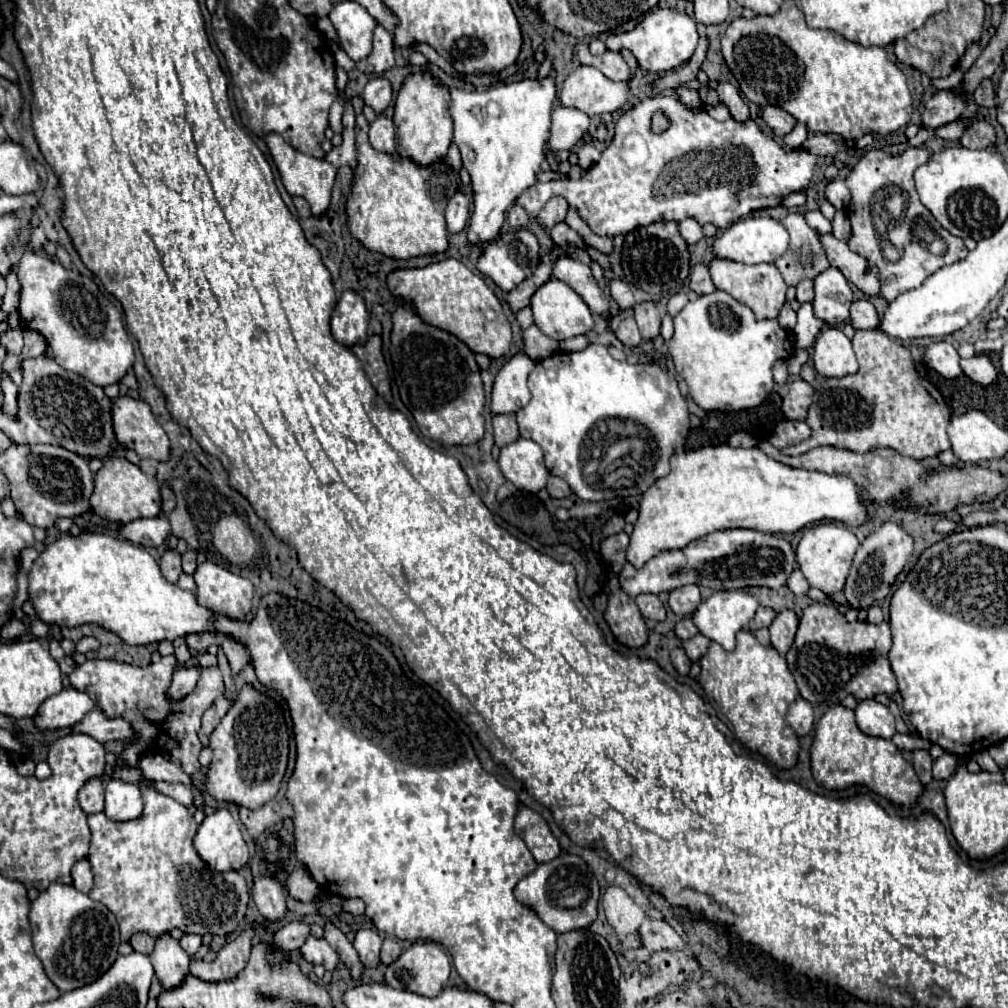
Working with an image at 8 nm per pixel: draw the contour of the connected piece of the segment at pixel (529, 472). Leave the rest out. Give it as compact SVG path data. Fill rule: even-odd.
M519 438L513 444L503 446L499 466L503 476L519 490L537 494L541 488L545 488L549 472L543 464L543 452L533 440Z

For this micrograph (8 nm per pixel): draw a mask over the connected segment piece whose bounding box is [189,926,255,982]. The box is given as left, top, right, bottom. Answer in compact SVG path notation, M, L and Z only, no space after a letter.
M251 926L241 930L237 934L237 938L228 942L213 961L191 960L189 972L205 982L235 978L245 968L245 964L249 960L253 936L255 936L255 928L251 928Z

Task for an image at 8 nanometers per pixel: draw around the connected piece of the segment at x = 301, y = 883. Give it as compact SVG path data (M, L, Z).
M297 868L291 876L289 876L289 880L287 880L287 884L285 884L287 888L289 888L289 894L293 896L293 898L297 898L297 900L301 900L301 902L311 902L311 900L315 900L317 896L319 896L319 884L311 878L311 874L305 870L305 868Z

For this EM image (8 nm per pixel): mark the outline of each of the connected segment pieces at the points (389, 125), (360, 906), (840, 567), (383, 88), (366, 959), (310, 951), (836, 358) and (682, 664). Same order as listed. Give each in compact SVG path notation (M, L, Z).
M383 114L377 116L377 120L369 126L369 142L375 150L393 154L395 152L395 132L393 132L393 122L385 118Z
M351 898L351 900L343 900L341 908L343 908L343 912L349 912L353 916L361 916L363 910L365 910L365 904L359 898Z
M835 522L815 524L815 526L805 528L805 532L803 532L803 538L795 550L797 564L799 564L801 572L805 574L809 586L819 588L827 596L833 596L833 594L841 592L845 586L845 580L849 576L849 566L853 562L857 546L859 546L859 540L849 528L835 524Z
M379 76L379 78L369 78L365 92L363 92L363 100L367 106L371 106L375 110L375 114L381 114L389 102L391 102L393 94L391 94L391 84L387 78Z
M359 930L357 936L355 936L355 950L359 952L359 958L361 962L367 966L367 968L377 968L381 964L381 958L379 958L379 950L381 950L381 936L373 930Z
M309 936L299 950L301 950L301 956L303 956L307 962L311 962L311 964L321 964L321 962L323 962L323 966L325 966L327 970L333 970L333 968L339 964L337 952L329 946L329 942L325 942L325 938Z
M837 328L823 330L813 346L815 370L825 378L843 378L857 372L851 340Z
M677 646L677 648L671 650L671 662L673 662L675 670L677 670L681 676L687 676L687 672L689 672L689 668L691 668L691 660L687 658L687 654L685 654L685 650L683 650L681 646Z

